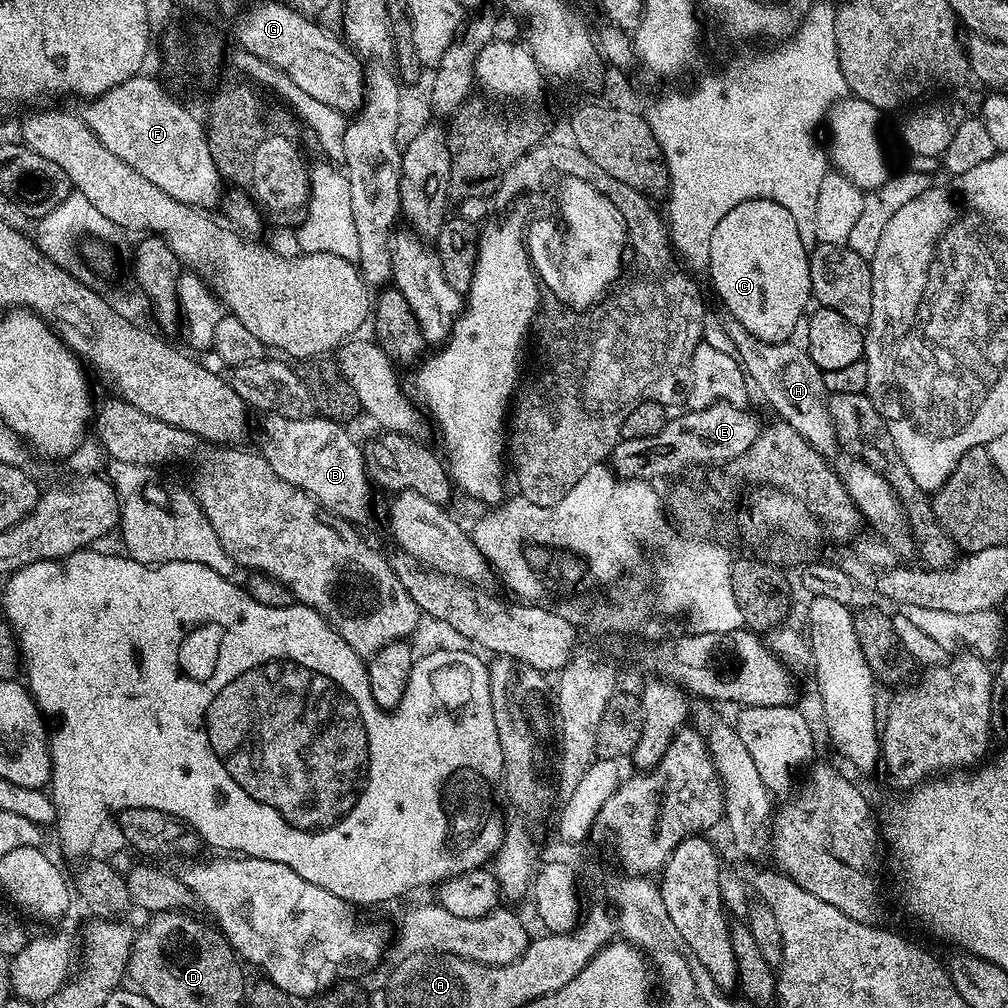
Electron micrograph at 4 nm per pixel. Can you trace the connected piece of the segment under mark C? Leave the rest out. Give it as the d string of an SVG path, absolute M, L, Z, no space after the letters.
M747 200L734 206L734 210L730 210L730 214L726 214L726 218L718 222L718 226L714 226L714 235L710 237L710 258L706 276L712 279L712 288L716 291L717 298L724 303L725 310L732 315L731 319L735 323L762 342L783 344L795 337L792 335L795 334L796 327L799 324L801 327L809 311L808 300L810 304L813 299L809 255L810 251L802 246L798 222L794 222L786 206L778 206L778 202L773 200Z

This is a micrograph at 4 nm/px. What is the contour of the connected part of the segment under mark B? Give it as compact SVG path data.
M275 414L265 417L262 455L274 474L314 497L329 512L363 525L370 516L370 472L361 445L352 441L347 427L319 414L305 414L299 420Z

